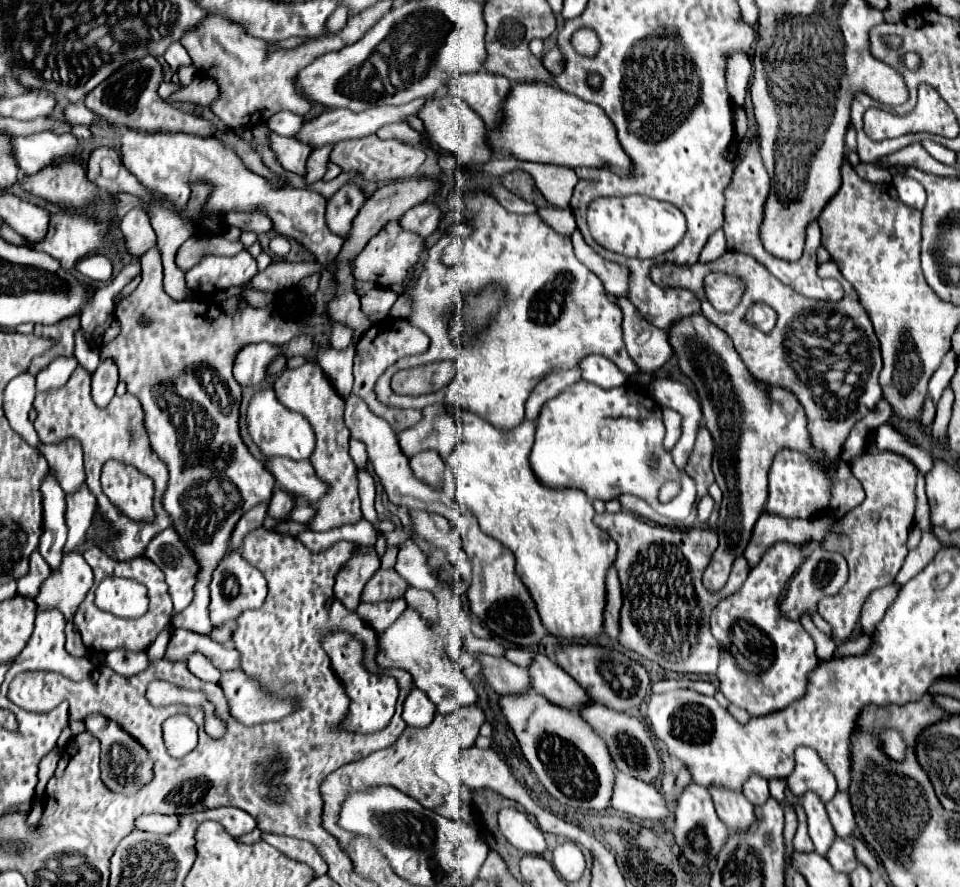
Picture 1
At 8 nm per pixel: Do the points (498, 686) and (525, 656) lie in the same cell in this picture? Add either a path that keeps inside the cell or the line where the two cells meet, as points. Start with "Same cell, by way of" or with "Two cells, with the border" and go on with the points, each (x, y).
Two cells, with the border (504, 656), (504, 658), (508, 659), (511, 663), (514, 663), (519, 667), (526, 668)

